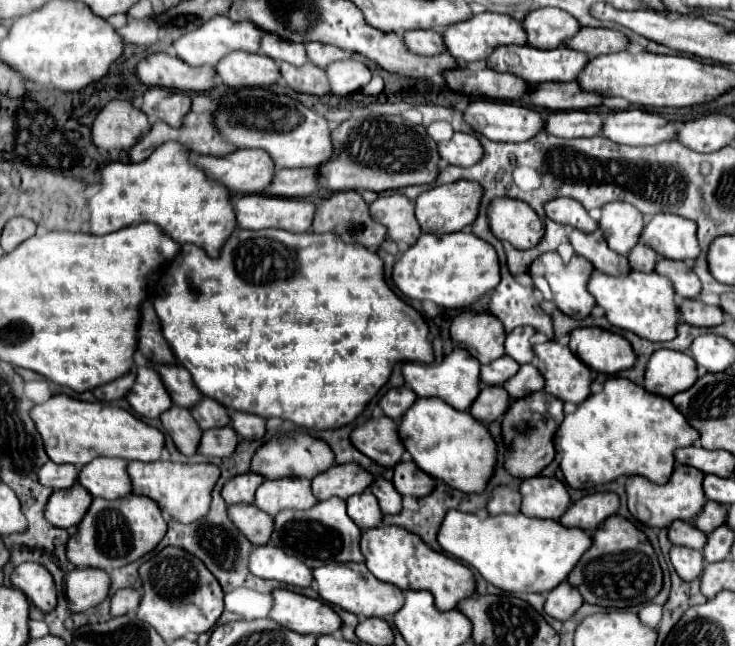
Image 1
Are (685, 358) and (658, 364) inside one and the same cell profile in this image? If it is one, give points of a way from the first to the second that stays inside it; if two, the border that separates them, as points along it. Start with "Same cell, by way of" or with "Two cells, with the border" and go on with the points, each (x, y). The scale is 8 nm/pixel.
Same cell, by way of (671, 362)

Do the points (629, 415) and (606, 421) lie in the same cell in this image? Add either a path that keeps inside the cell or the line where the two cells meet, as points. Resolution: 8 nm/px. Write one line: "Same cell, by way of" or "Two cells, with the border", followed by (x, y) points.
Same cell, by way of (617, 416)

